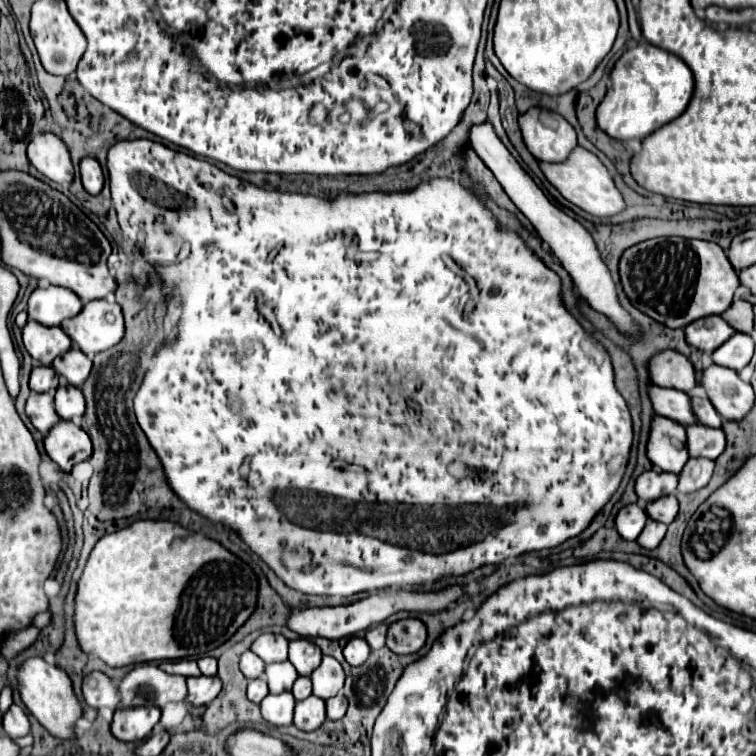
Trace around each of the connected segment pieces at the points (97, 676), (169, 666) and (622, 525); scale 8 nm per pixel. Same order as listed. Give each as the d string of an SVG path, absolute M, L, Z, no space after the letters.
M94 671L94 673L84 677L84 681L82 681L82 697L84 697L86 705L90 705L94 709L100 709L100 707L116 709L116 705L118 705L116 687L100 671Z
M162 661L158 667L166 673L172 673L172 675L184 675L184 677L198 677L200 675L196 661Z
M628 505L628 507L620 509L620 513L616 515L616 529L626 541L636 541L638 535L642 533L646 521L648 521L648 515L642 507Z

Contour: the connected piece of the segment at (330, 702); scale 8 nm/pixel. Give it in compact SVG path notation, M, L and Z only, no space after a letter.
M342 693L326 699L326 715L328 715L328 719L332 719L332 721L342 719L344 713L346 713L346 707L348 707L348 701L346 701L346 697Z

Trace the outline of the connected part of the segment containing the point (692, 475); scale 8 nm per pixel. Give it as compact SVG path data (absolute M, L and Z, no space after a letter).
M690 459L680 473L678 491L680 493L694 493L694 491L702 489L704 485L708 485L712 473L714 473L714 461Z

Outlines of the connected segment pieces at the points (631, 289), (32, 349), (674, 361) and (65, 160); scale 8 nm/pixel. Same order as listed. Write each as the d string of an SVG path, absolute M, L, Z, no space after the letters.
M682 237L648 239L628 249L620 259L620 279L632 305L670 329L682 329L700 317L722 315L740 287L720 245Z
M28 321L22 329L24 347L32 355L38 365L52 365L58 355L64 355L72 349L72 339L60 327L44 327L36 325L36 321Z
M660 353L660 357L652 361L652 383L686 393L696 387L694 367L690 359L680 353Z
M40 133L28 145L28 159L48 181L52 183L72 183L74 167L70 153L62 139L52 133Z

